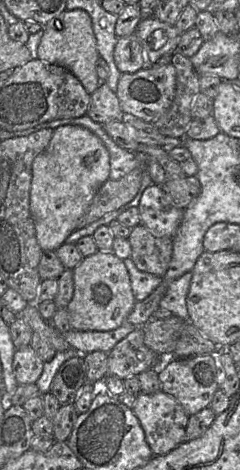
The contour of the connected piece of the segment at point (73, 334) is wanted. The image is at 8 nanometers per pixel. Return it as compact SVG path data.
M125 322L120 327L111 331L70 330L61 334L71 349L80 354L87 354L94 351L109 353L118 342L135 330L136 327L142 326L134 326Z

